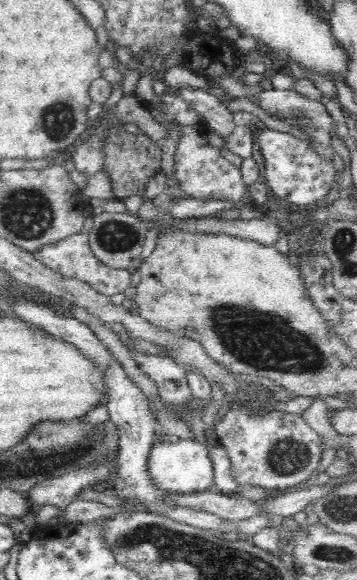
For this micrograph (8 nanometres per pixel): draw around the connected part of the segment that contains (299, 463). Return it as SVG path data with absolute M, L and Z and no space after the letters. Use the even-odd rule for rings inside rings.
M230 410L216 428L217 439L228 450L237 480L282 493L303 487L316 473L324 447L322 439L300 414L276 410L265 416L252 416L250 412Z

